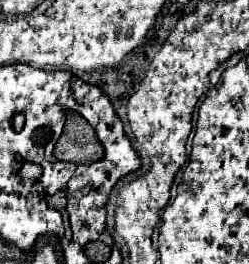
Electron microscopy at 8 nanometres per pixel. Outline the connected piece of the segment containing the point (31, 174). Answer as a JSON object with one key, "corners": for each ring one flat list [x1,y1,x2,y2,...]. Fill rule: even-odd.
{"corners":[[30,162,30,165,22,165,17,175,23,180,37,180,42,174,42,167,39,164]]}

